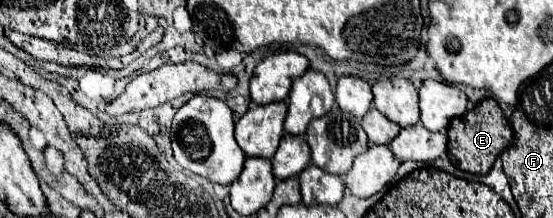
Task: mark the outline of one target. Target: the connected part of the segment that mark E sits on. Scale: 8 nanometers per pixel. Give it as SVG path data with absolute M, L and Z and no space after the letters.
M486 98L476 104L474 110L466 112L460 118L454 118L448 126L448 154L456 168L470 174L488 174L494 160L510 146L514 140L514 132L502 114L498 102L494 98Z

